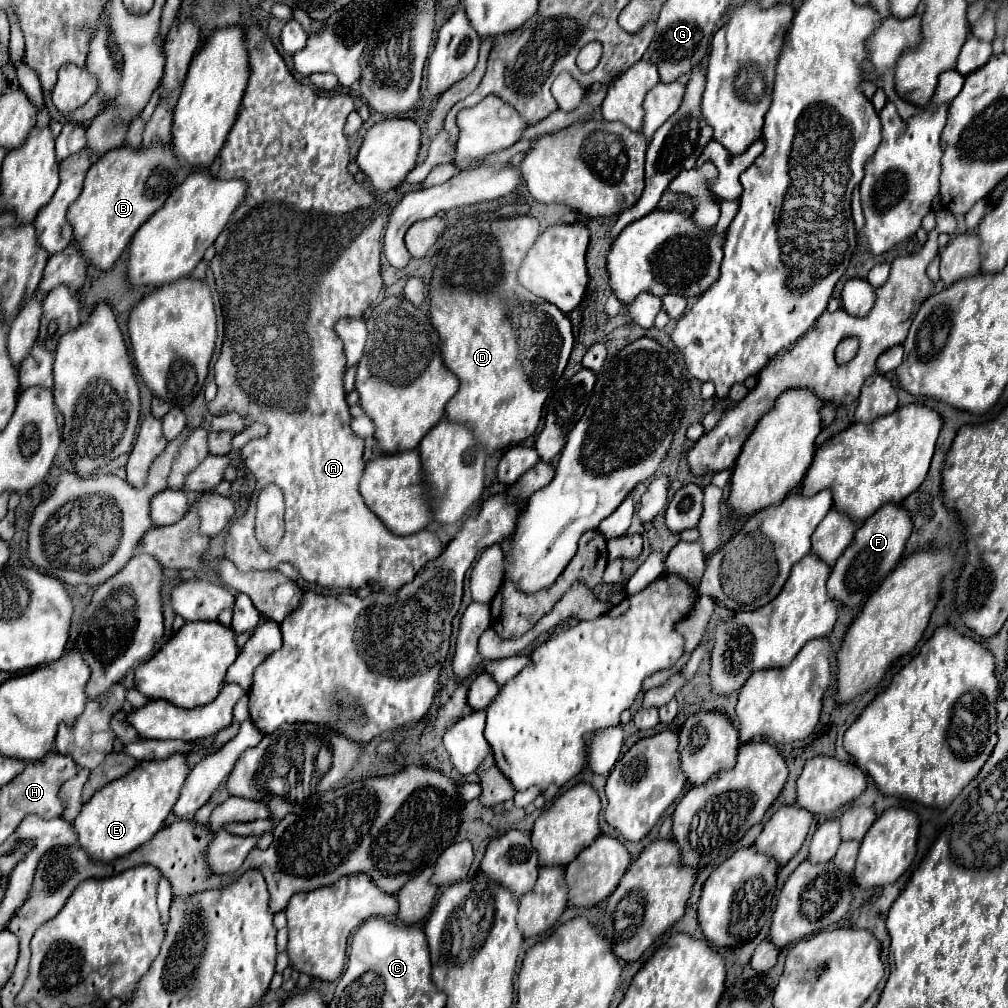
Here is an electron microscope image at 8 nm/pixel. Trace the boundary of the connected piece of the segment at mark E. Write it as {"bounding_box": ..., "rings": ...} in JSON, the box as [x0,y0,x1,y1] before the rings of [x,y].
{"bounding_box":[72,754,188,862],"rings":[[[174,754],[160,762],[138,764],[126,776],[100,788],[100,792],[84,804],[80,816],[76,816],[72,824],[78,834],[78,844],[88,852],[88,856],[92,856],[92,860],[100,862],[112,862],[144,846],[154,832],[164,826],[166,816],[172,812],[172,806],[180,796],[188,770],[186,756]]]}

